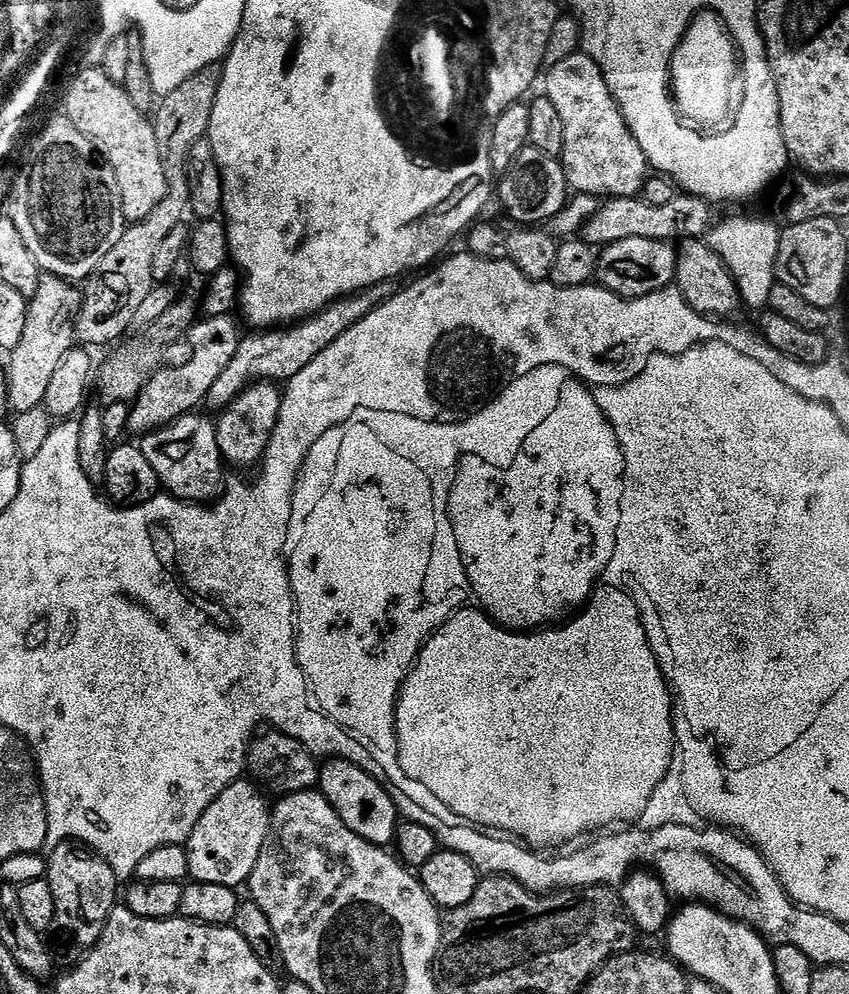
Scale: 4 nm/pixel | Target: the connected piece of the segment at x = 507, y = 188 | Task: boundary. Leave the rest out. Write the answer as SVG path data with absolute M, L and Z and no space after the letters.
M534 147L523 148L516 161L498 180L498 200L504 212L516 226L540 226L550 222L564 208L570 198L568 179L563 163L557 157L542 154Z

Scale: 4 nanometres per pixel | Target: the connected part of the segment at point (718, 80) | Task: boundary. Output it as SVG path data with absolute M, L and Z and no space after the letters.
M714 14L697 15L680 39L670 65L670 71L676 76L676 92L680 92L684 112L688 112L688 116L696 116L696 120L720 120L720 116L724 116L724 104L728 104L728 80L732 80L737 70L738 53L720 18Z

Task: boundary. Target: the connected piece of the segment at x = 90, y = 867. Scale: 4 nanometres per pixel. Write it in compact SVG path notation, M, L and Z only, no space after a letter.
M76 842L60 844L51 849L47 857L47 881L50 890L54 890L54 922L52 932L56 940L69 952L79 957L89 952L100 941L102 930L110 918L112 909L117 907L118 878L114 870L97 856L95 852Z

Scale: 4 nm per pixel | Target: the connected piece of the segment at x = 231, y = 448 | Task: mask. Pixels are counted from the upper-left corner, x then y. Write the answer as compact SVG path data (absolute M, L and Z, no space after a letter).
M261 382L242 390L242 394L238 394L238 398L234 398L234 402L219 413L220 420L215 421L215 427L218 450L225 465L255 469L263 461L283 401L281 389L275 383Z

